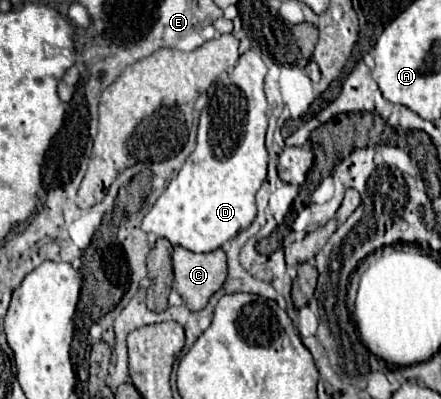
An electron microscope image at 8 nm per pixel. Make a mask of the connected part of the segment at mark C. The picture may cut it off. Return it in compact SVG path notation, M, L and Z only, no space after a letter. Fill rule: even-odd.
M175 246L173 270L175 288L183 296L189 310L201 310L225 282L225 252L219 248L207 254L195 254L183 246Z

